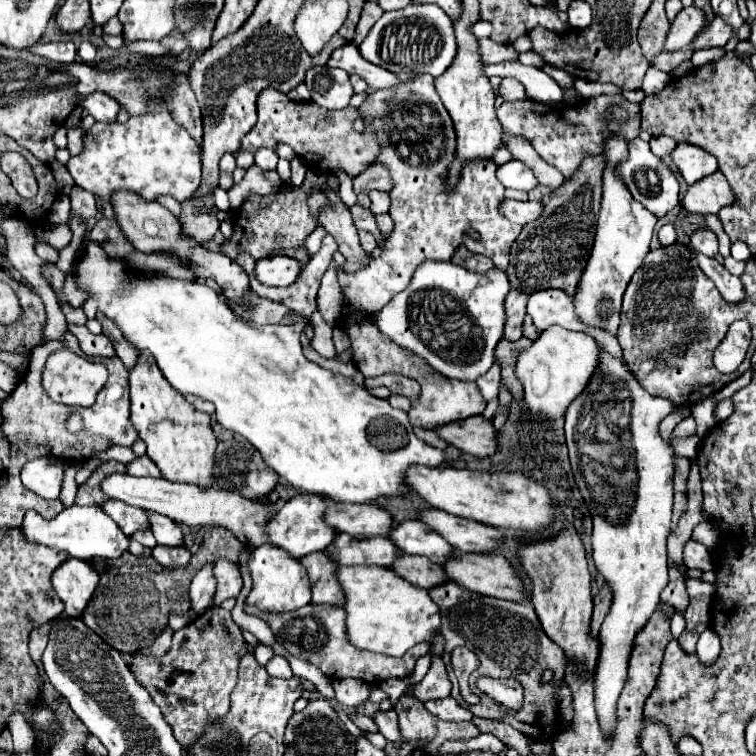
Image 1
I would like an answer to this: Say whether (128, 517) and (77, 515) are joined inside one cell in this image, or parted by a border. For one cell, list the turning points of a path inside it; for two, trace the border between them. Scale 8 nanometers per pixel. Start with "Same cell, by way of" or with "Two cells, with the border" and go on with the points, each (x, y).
Two cells, with the border (100, 506), (101, 510), (119, 526), (120, 531), (129, 537)

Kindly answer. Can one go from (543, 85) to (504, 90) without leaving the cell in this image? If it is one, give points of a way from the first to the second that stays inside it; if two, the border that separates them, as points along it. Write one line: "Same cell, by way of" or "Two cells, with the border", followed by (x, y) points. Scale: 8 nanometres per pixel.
Two cells, with the border (503, 78), (511, 77), (519, 80), (519, 82), (521, 82), (521, 84), (523, 84), (523, 86), (525, 87), (528, 99)

